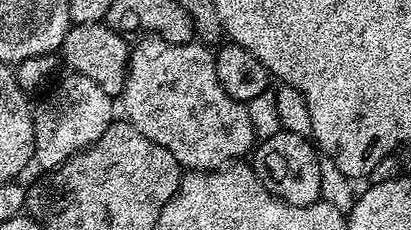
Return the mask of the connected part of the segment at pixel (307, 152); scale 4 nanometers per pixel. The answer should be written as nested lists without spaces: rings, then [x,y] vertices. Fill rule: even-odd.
[[[282,128],[270,139],[258,141],[251,154],[251,165],[257,179],[272,192],[274,198],[292,206],[306,206],[322,197],[322,159],[316,145],[306,135],[305,138],[301,134],[292,134],[288,128]]]

